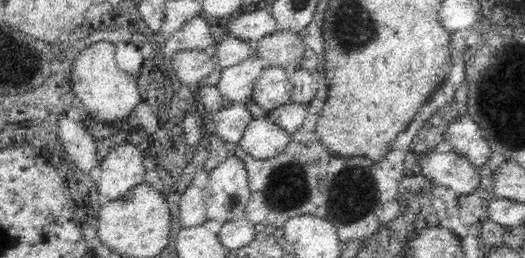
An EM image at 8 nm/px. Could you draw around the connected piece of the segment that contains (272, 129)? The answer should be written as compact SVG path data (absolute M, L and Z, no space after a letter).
M267 115L252 119L246 127L239 147L256 160L271 159L282 154L291 135L270 120Z

